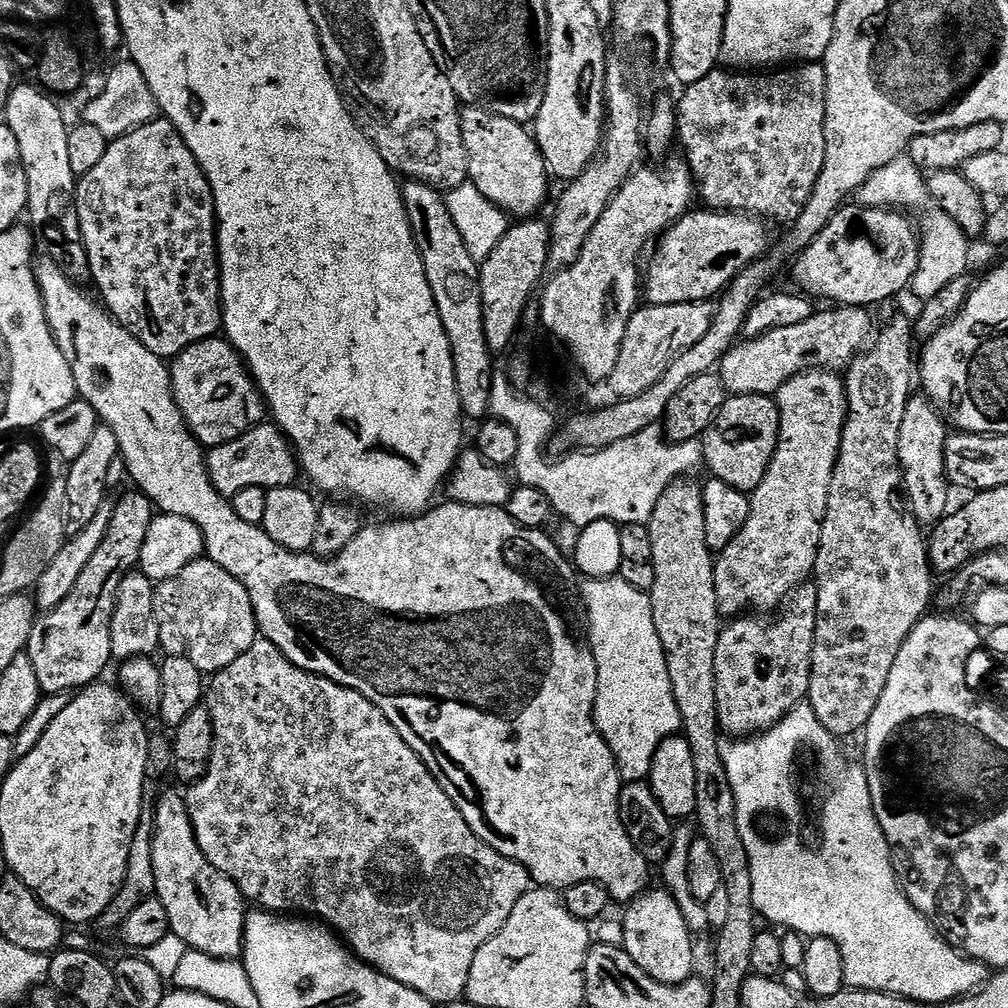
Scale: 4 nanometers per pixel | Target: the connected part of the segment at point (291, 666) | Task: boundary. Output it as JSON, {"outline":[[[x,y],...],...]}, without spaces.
{"outline":[[[256,639],[254,646],[250,646],[242,658],[230,662],[230,666],[211,677],[206,688],[206,707],[214,722],[210,766],[203,778],[187,789],[186,799],[198,846],[202,854],[206,854],[210,866],[226,874],[226,878],[238,886],[245,901],[252,903],[253,900],[257,909],[277,914],[307,914],[323,922],[339,934],[345,945],[368,967],[394,978],[394,982],[402,982],[402,986],[410,986],[410,990],[422,994],[433,1005],[450,1006],[455,1000],[465,999],[474,954],[478,954],[485,942],[502,930],[506,918],[510,918],[510,910],[518,906],[518,898],[528,893],[528,871],[517,860],[508,860],[478,839],[474,830],[470,830],[466,818],[462,818],[458,806],[450,802],[446,790],[438,786],[434,774],[430,774],[422,758],[418,758],[418,754],[402,742],[402,734],[390,726],[386,714],[382,714],[374,702],[346,686],[298,667],[270,641]]]}

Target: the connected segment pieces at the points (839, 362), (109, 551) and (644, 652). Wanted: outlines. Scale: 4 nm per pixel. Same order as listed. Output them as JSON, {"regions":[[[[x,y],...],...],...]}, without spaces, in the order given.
{"regions":[[[[832,306],[829,309],[829,312],[817,310],[806,322],[798,322],[798,326],[782,326],[757,340],[744,338],[737,342],[718,365],[725,393],[775,397],[783,384],[803,372],[847,369],[873,339],[873,313],[866,308]]],[[[131,490],[120,501],[115,501],[110,526],[106,530],[106,538],[102,538],[102,546],[90,558],[86,570],[78,578],[74,590],[62,601],[53,612],[41,615],[32,628],[28,639],[26,654],[30,662],[34,662],[34,674],[38,674],[38,686],[41,693],[50,696],[72,694],[81,688],[87,688],[101,679],[107,664],[113,663],[110,646],[110,622],[114,614],[114,602],[118,594],[118,586],[126,574],[139,565],[142,545],[146,542],[146,534],[150,530],[150,522],[154,515],[152,499],[139,490]]],[[[619,575],[606,578],[584,578],[579,581],[580,599],[586,613],[588,643],[598,666],[598,686],[596,687],[596,728],[610,746],[624,782],[647,781],[650,766],[658,746],[666,738],[681,731],[678,702],[674,702],[674,690],[670,686],[670,670],[666,670],[666,654],[662,650],[662,638],[654,630],[652,598],[647,591],[636,589]]]]}

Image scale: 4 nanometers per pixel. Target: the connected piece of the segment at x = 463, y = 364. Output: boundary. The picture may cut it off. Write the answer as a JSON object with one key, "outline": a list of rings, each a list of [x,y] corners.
{"outline":[[[417,180],[403,185],[404,205],[418,250],[422,254],[422,266],[446,330],[450,338],[450,350],[454,358],[454,378],[458,390],[461,413],[475,422],[489,415],[491,378],[494,371],[494,354],[486,346],[486,330],[482,318],[482,294],[480,293],[480,264],[470,258],[466,242],[450,218],[450,210],[444,201],[445,193]]]}

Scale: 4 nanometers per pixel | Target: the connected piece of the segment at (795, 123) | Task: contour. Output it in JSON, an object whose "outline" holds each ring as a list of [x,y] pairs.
{"outline":[[[823,63],[802,64],[789,67],[787,70],[772,70],[767,74],[741,74],[736,70],[717,70],[706,74],[706,78],[687,85],[683,92],[684,97],[681,98],[680,104],[678,103],[676,108],[678,144],[684,147],[685,154],[683,153],[683,155],[692,172],[694,188],[699,199],[701,196],[708,203],[705,205],[712,210],[755,214],[761,218],[767,218],[769,221],[796,221],[802,214],[804,207],[808,205],[810,194],[814,190],[826,162],[826,130],[824,129],[826,122],[826,70]]]}

